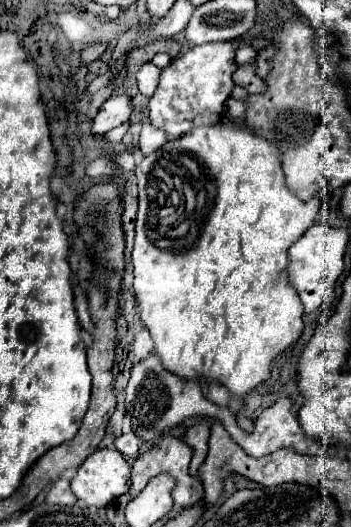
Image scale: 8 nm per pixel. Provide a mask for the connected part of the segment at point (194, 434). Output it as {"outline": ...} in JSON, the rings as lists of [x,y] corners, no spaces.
{"outline":[[[201,417],[201,421],[197,425],[193,425],[187,433],[185,433],[185,441],[189,443],[189,447],[193,449],[193,459],[191,459],[191,467],[189,473],[191,477],[199,477],[199,467],[203,465],[205,457],[207,457],[207,441],[209,441],[209,423],[205,417]]]}

